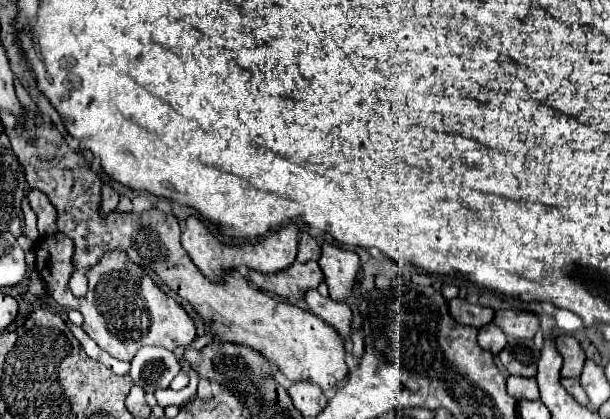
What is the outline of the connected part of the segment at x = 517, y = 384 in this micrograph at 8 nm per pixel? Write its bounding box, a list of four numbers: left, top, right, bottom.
[507,376,539,400]

